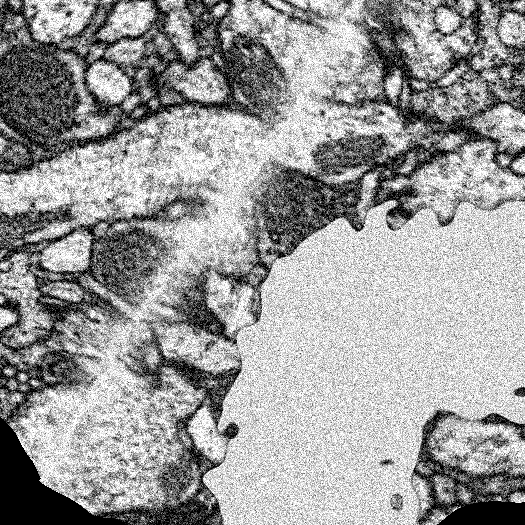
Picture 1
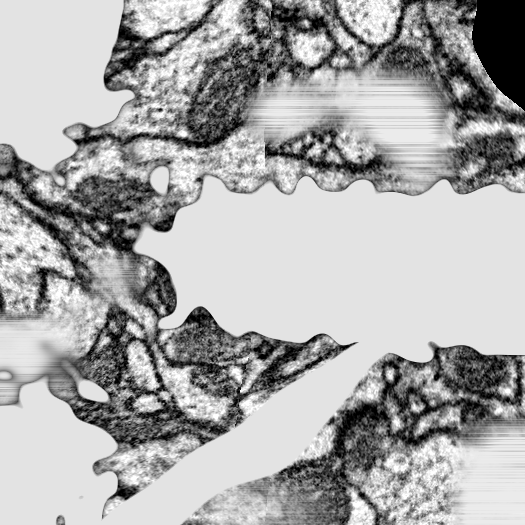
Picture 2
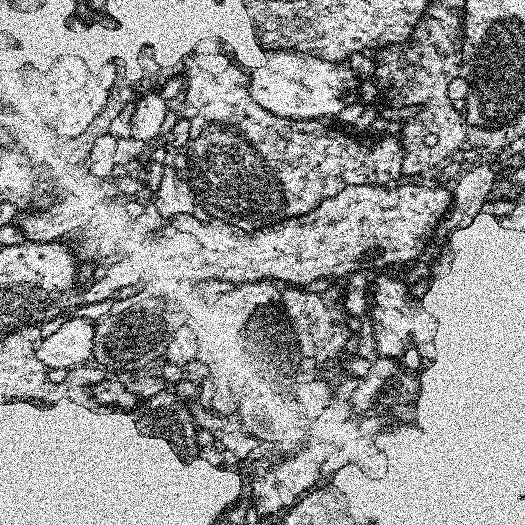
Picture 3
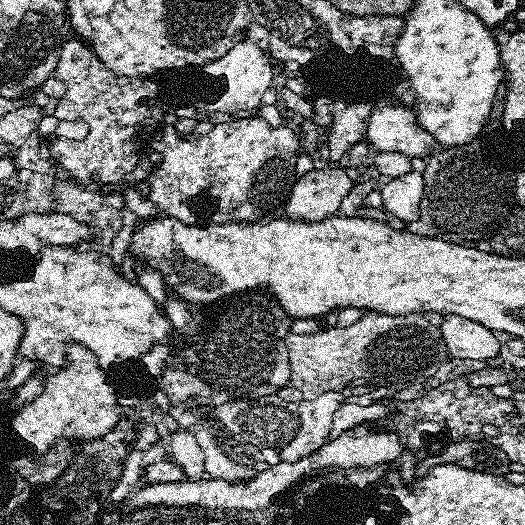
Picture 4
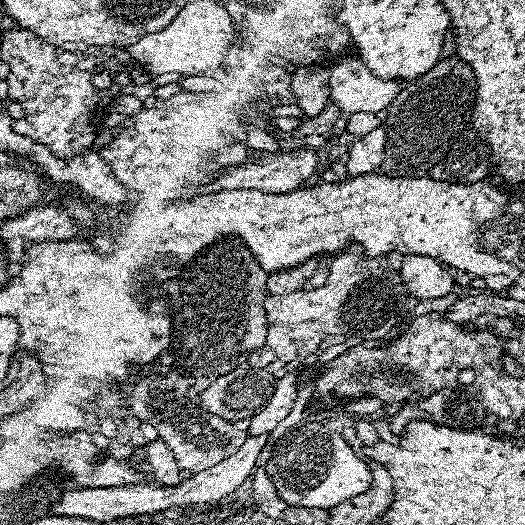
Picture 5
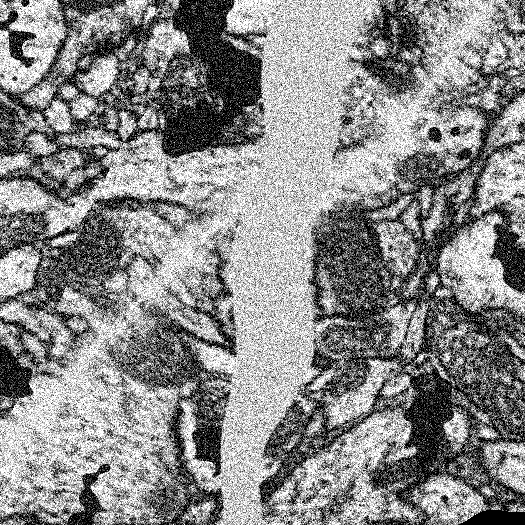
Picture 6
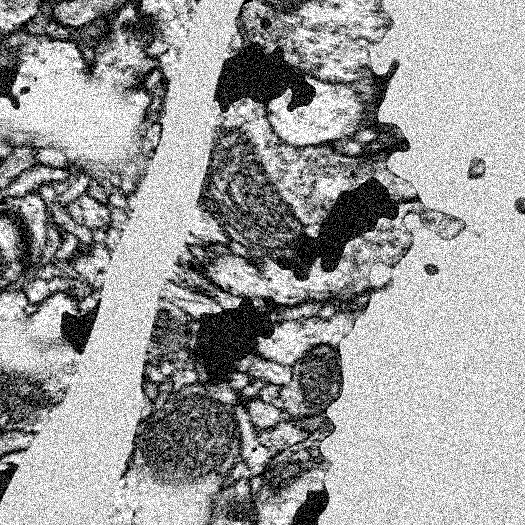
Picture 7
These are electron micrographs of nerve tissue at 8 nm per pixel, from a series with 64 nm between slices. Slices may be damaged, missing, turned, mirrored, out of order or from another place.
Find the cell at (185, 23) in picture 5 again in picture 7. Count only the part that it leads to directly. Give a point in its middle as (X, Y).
(312, 113)

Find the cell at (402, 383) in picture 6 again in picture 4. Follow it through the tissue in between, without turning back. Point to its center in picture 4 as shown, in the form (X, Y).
(160, 473)

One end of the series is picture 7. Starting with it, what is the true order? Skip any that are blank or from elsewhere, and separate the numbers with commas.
7, 3, 6, 2, 1, 4, 5

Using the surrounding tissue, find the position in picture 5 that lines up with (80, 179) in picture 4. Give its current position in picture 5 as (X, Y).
(39, 165)

